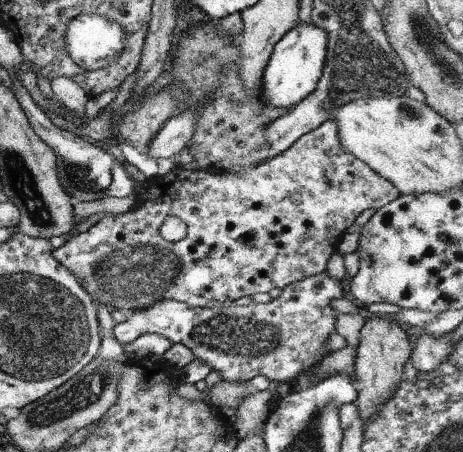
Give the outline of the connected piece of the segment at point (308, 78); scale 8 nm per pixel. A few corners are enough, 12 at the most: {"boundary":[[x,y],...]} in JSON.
{"boundary":[[296,23],[262,70],[265,106],[287,112],[315,90],[325,32]]}

